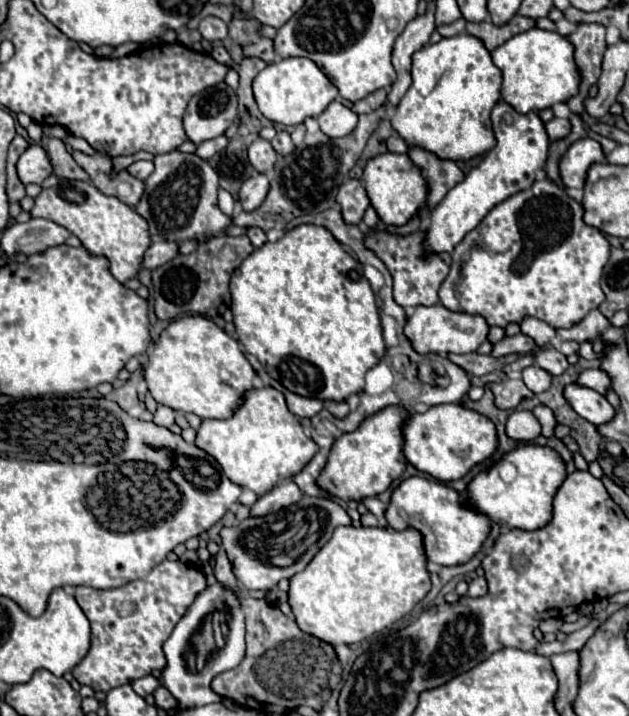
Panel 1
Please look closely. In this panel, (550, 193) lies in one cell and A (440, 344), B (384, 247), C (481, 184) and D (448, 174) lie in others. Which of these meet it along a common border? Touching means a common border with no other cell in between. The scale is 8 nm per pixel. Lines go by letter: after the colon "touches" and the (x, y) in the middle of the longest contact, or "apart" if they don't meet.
A: touches (466, 313)
B: touches (438, 292)
C: touches (503, 200)
D: apart

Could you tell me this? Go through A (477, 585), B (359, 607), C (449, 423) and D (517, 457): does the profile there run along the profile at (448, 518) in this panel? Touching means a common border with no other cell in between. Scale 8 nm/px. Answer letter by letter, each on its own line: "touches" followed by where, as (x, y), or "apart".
A: apart
B: touches (415, 529)
C: touches (436, 480)
D: touches (477, 509)

